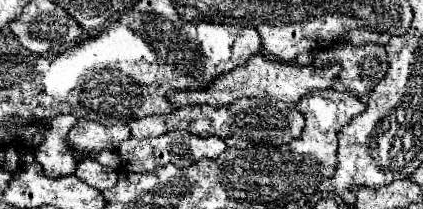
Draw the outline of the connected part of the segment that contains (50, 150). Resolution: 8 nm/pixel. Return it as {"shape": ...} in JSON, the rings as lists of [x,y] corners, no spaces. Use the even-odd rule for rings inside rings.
{"shape":[[[68,114],[58,115],[47,123],[45,140],[39,146],[35,146],[35,150],[33,150],[47,176],[55,178],[55,176],[69,176],[75,172],[77,160],[69,152],[65,139],[69,128],[74,126],[76,121],[78,118]]]}

